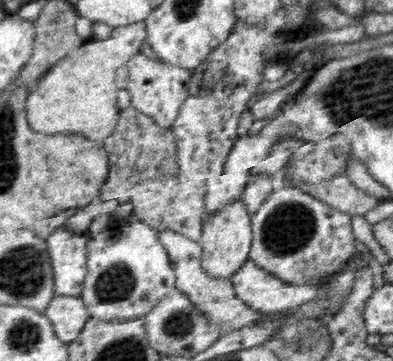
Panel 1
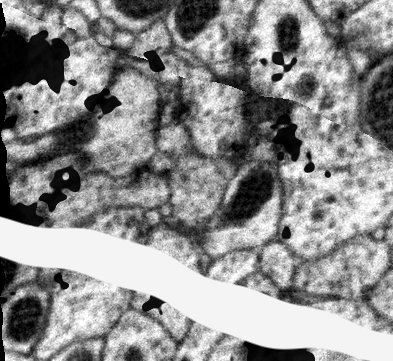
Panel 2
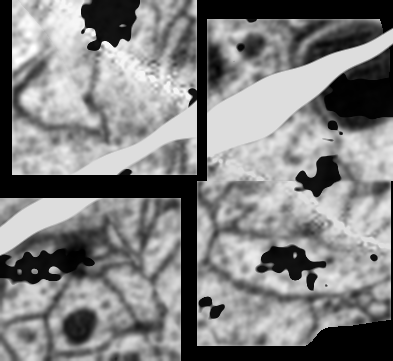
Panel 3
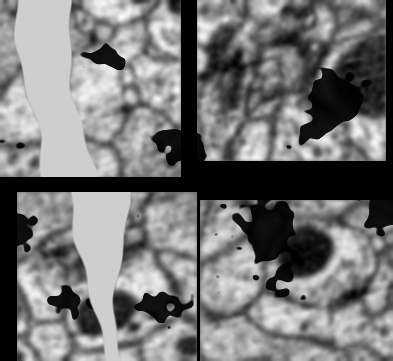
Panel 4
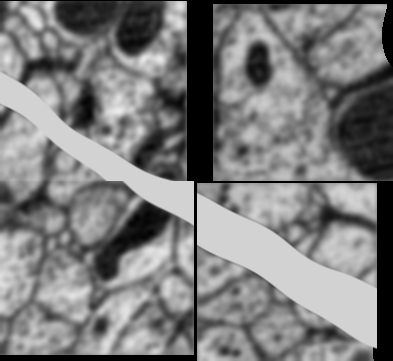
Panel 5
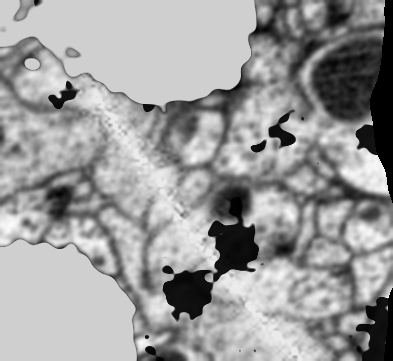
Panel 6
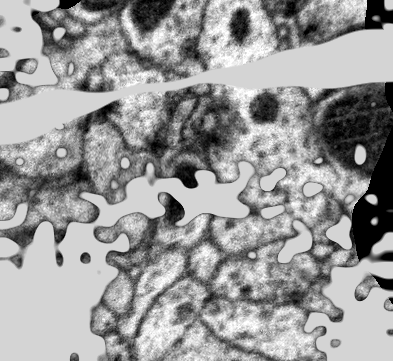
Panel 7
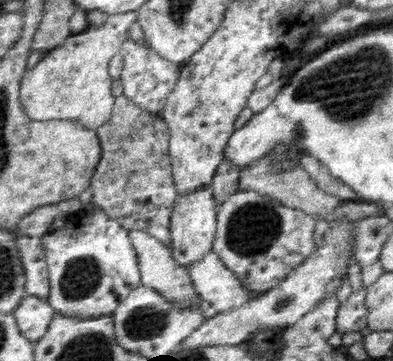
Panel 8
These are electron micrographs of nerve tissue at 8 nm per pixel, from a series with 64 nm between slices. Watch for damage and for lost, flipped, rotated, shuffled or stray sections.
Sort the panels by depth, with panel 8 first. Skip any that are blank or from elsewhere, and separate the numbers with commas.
8, 1, 4, 6, 3, 7, 2, 5

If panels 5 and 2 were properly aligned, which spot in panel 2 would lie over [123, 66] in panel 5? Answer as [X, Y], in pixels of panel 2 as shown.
[181, 52]

